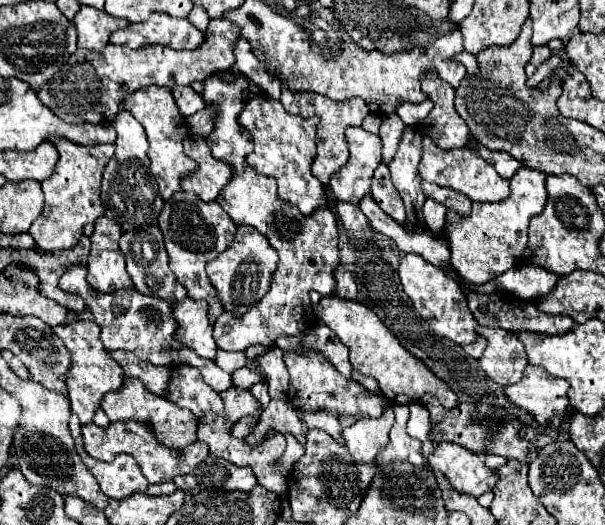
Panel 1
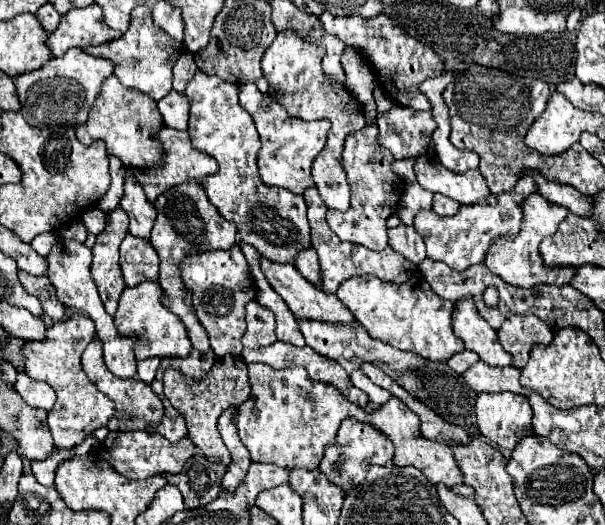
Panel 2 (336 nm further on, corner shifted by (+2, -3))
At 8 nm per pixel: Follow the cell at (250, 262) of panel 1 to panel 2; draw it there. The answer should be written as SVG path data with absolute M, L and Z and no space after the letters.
M236 244L234 248L222 250L222 252L200 252L192 256L184 256L180 262L180 276L184 282L184 288L192 292L192 306L196 312L196 318L204 326L210 346L214 354L226 356L234 354L238 356L242 352L242 336L246 330L244 322L244 306L254 300L256 288L254 278L250 274L248 262Z

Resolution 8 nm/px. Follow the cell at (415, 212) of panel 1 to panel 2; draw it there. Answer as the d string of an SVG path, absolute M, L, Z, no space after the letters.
M394 104L388 112L376 116L378 142L394 152L394 158L416 158L426 152L426 142L436 130L430 112L416 112Z

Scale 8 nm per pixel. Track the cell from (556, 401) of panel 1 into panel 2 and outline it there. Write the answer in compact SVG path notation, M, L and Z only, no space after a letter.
M514 392L478 394L476 418L480 434L506 450L516 448L518 436L532 434L532 408L524 396Z

